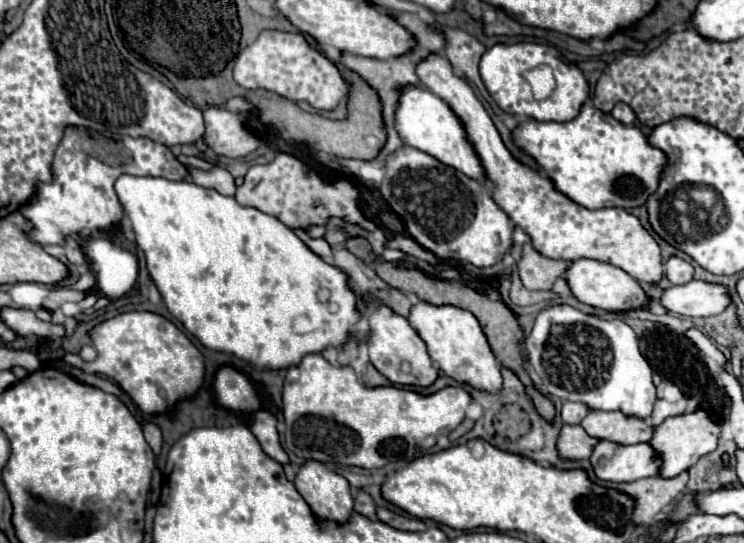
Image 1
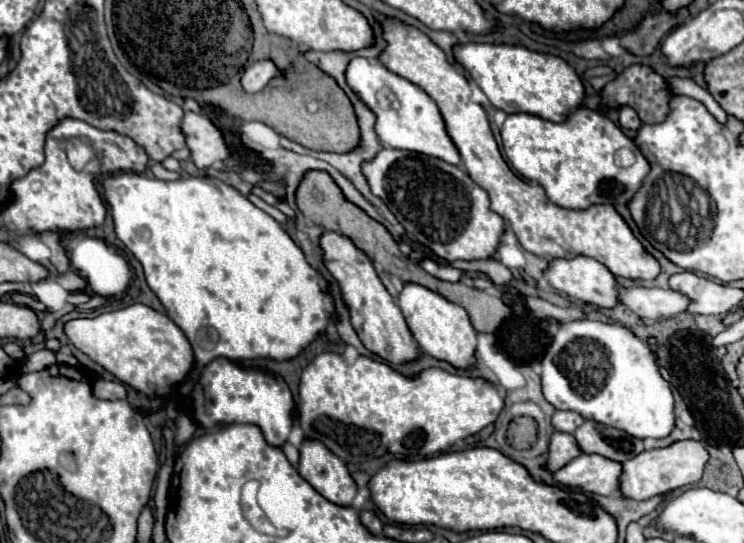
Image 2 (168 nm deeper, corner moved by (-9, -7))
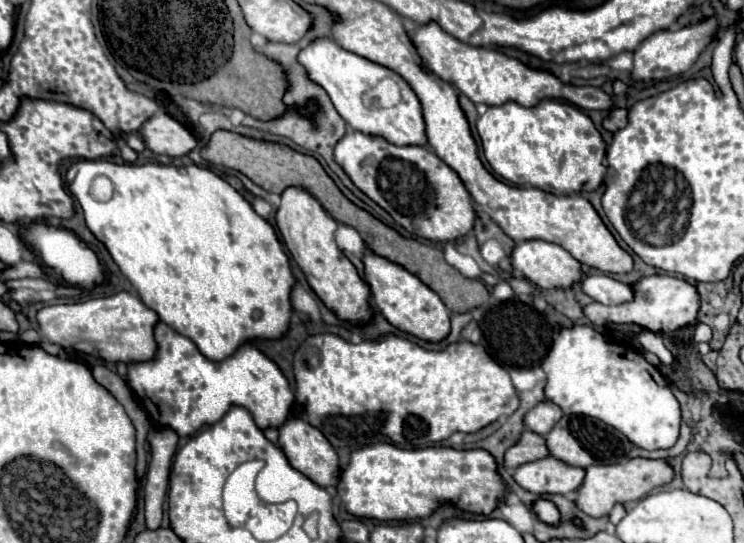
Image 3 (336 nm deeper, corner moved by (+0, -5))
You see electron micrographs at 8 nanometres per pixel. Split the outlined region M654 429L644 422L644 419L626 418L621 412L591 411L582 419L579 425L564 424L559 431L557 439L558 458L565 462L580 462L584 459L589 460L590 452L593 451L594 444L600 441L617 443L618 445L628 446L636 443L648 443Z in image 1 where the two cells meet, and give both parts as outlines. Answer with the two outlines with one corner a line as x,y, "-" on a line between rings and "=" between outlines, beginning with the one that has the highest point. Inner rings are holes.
591,411
582,419
579,426
589,435
600,441
628,446
648,443
654,429
644,419
626,418
621,412
=
564,424
557,439
558,458
565,462
589,460
590,452
598,439
590,438
579,425

